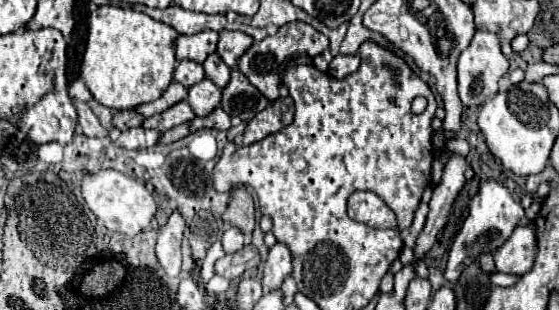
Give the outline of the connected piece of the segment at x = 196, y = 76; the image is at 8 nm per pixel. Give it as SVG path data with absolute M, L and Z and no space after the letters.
M181 61L181 63L177 65L175 73L173 73L173 79L189 89L191 85L195 85L195 83L199 83L199 81L205 79L205 71L203 71L203 67L201 67L199 63L195 63L195 61Z

